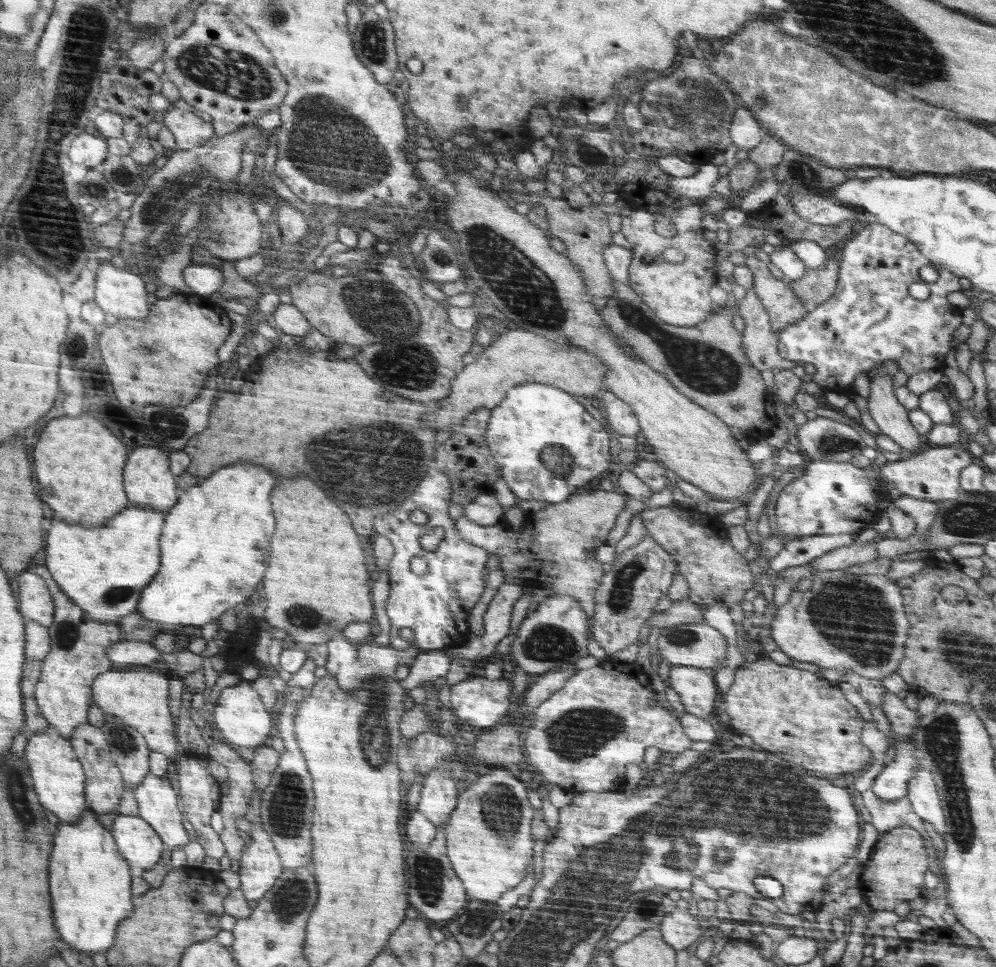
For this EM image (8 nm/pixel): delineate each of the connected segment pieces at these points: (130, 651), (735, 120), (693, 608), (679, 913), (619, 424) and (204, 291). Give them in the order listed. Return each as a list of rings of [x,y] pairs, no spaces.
[[[124,641],[107,649],[115,669],[132,664],[148,665],[162,659],[162,653],[150,642]]]
[[[742,105],[735,110],[732,118],[731,135],[734,146],[749,152],[762,140],[766,132],[754,115]]]
[[[687,598],[681,601],[673,601],[670,609],[651,615],[645,624],[660,629],[670,626],[691,625],[692,623],[703,622],[703,610],[704,605],[696,604]]]
[[[678,908],[667,913],[658,927],[663,938],[676,950],[690,948],[690,944],[702,936],[702,930],[698,928],[698,922],[692,918],[692,914]]]
[[[604,390],[599,396],[606,424],[617,436],[636,436],[641,431],[634,409],[612,391]]]
[[[208,263],[190,264],[183,270],[183,280],[196,294],[210,296],[222,287],[223,273],[221,267]]]

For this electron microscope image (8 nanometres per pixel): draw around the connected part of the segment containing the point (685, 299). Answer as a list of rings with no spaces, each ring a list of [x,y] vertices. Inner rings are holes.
[[[699,205],[686,206],[680,211],[667,210],[667,217],[675,220],[675,236],[665,238],[655,232],[657,214],[636,209],[629,216],[621,218],[620,233],[632,246],[632,261],[628,267],[630,284],[628,287],[638,295],[650,310],[654,310],[664,322],[674,326],[694,326],[705,321],[711,314],[714,302],[709,291],[716,285],[718,274],[714,270],[717,256],[715,245],[704,239],[703,220],[706,210]],[[666,248],[674,248],[686,255],[684,262],[670,264],[660,259]]]

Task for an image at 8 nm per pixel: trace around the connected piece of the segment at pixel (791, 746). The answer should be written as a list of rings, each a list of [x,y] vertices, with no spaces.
[[[768,656],[747,663],[735,671],[732,686],[724,694],[724,714],[730,717],[730,726],[736,733],[750,736],[764,751],[775,753],[780,758],[804,769],[818,778],[836,778],[844,772],[856,772],[870,760],[870,750],[860,742],[864,720],[860,712],[848,704],[838,684],[830,684],[818,673],[780,665]]]

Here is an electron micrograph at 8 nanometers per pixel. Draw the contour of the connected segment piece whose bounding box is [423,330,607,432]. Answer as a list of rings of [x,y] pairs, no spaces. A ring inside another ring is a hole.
[[[516,330],[497,335],[495,341],[476,357],[473,364],[464,367],[454,380],[452,392],[434,405],[434,411],[423,417],[424,422],[436,432],[439,428],[455,427],[476,409],[493,409],[516,385],[532,381],[560,386],[568,394],[592,399],[602,388],[602,378],[607,376],[607,365],[595,355],[580,348],[560,347],[543,335],[528,330]]]

